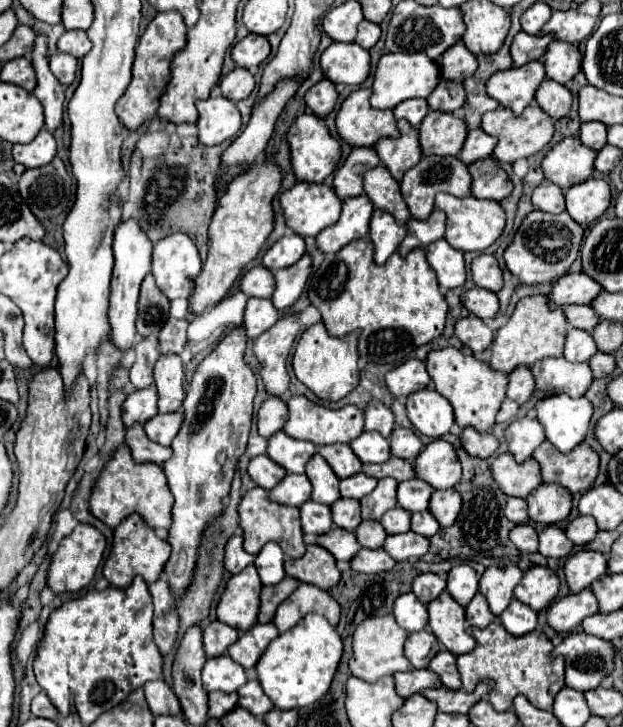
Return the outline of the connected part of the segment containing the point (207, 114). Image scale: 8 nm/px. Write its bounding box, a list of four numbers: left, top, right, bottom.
[196,96,242,146]

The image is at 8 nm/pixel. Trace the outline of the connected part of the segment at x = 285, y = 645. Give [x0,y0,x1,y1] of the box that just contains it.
[256,614,342,710]

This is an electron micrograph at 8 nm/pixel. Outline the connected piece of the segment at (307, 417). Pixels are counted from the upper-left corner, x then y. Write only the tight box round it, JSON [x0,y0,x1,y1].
[284,396,364,446]

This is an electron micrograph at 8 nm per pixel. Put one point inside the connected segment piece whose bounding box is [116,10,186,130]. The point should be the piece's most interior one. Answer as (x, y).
(166, 34)

